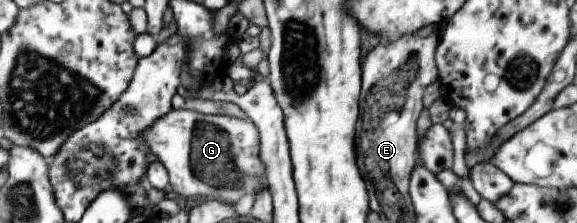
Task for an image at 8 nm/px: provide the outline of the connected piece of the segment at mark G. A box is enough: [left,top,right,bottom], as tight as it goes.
[142,109,267,206]

